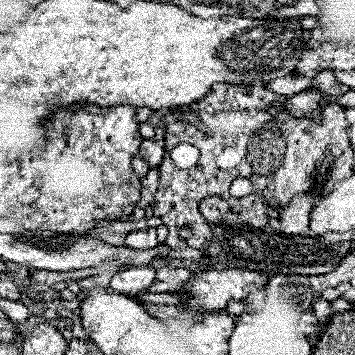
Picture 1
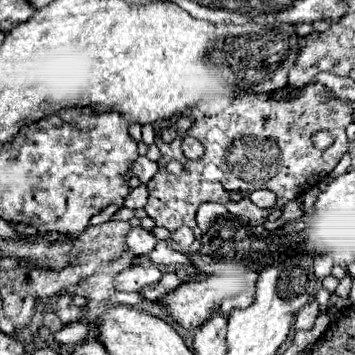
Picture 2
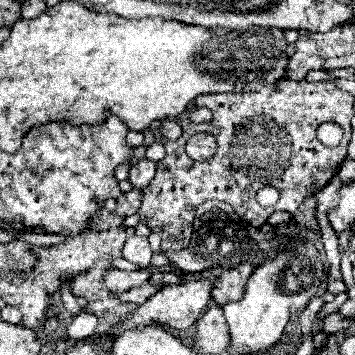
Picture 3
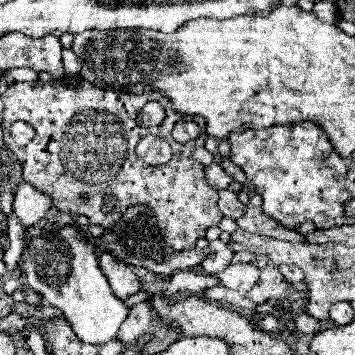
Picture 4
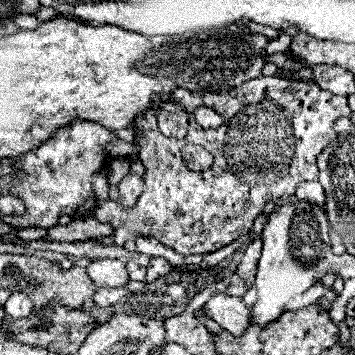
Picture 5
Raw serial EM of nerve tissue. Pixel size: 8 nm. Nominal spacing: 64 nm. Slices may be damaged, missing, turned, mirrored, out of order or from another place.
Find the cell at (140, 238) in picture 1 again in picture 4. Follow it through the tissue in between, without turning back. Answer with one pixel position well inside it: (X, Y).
(221, 257)

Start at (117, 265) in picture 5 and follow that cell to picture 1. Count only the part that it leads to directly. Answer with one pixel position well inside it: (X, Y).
(134, 279)

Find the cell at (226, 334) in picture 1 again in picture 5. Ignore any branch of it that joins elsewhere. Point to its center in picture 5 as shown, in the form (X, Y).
(230, 312)

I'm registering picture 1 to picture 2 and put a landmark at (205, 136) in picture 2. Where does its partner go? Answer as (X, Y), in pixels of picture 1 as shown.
(222, 121)

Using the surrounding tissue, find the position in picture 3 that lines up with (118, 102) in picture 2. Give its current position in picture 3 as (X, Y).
(118, 103)

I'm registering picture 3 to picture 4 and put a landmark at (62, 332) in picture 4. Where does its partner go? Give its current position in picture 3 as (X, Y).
(292, 332)

